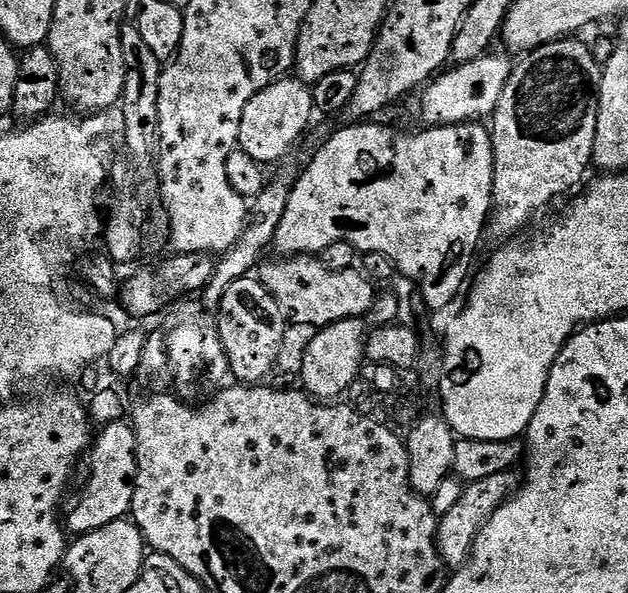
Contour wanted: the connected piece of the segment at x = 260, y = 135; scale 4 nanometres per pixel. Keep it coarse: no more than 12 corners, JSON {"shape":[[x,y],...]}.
{"shape":[[272,81],[244,107],[241,152],[278,161],[316,110],[311,86]]}

